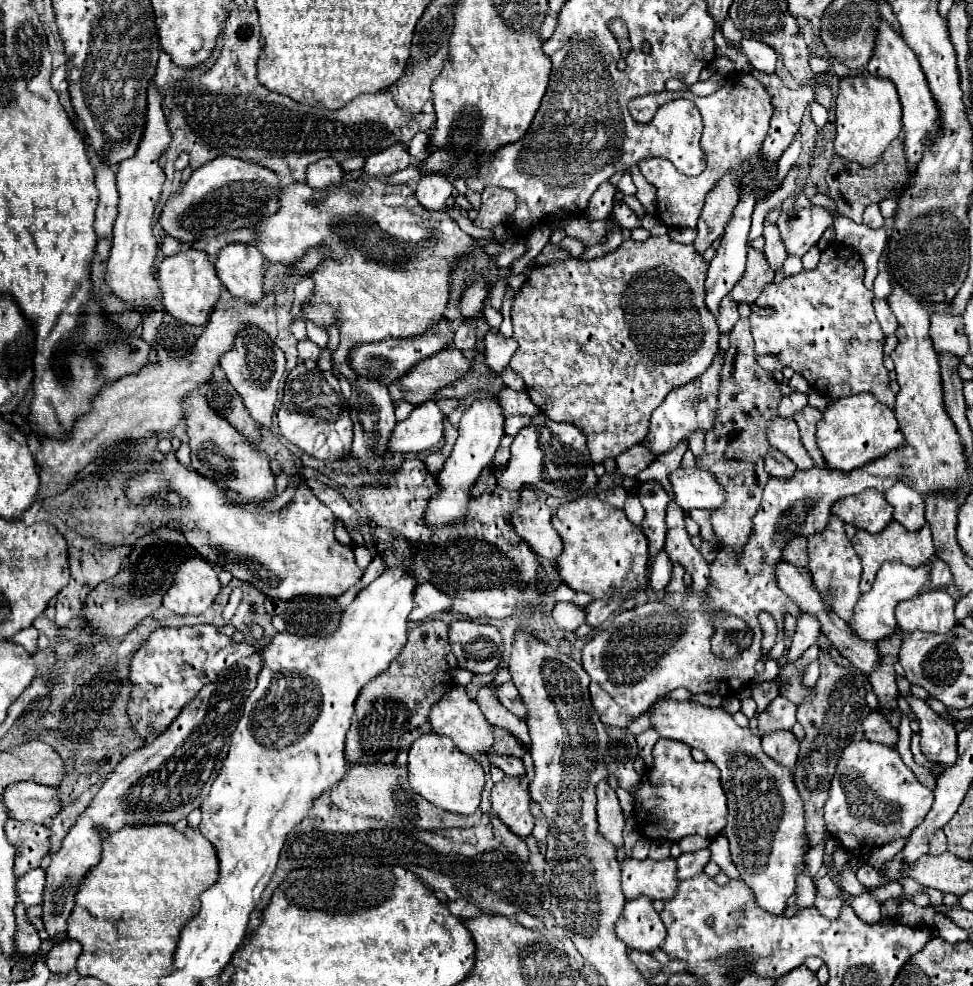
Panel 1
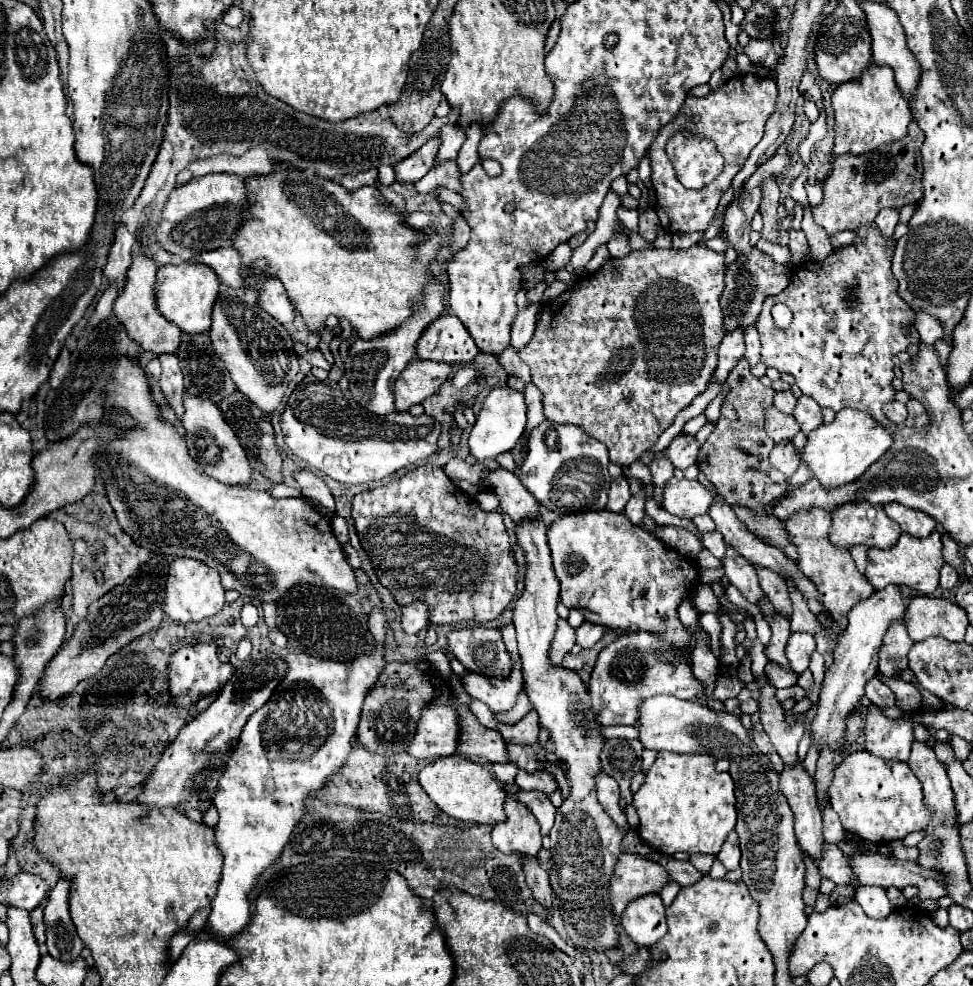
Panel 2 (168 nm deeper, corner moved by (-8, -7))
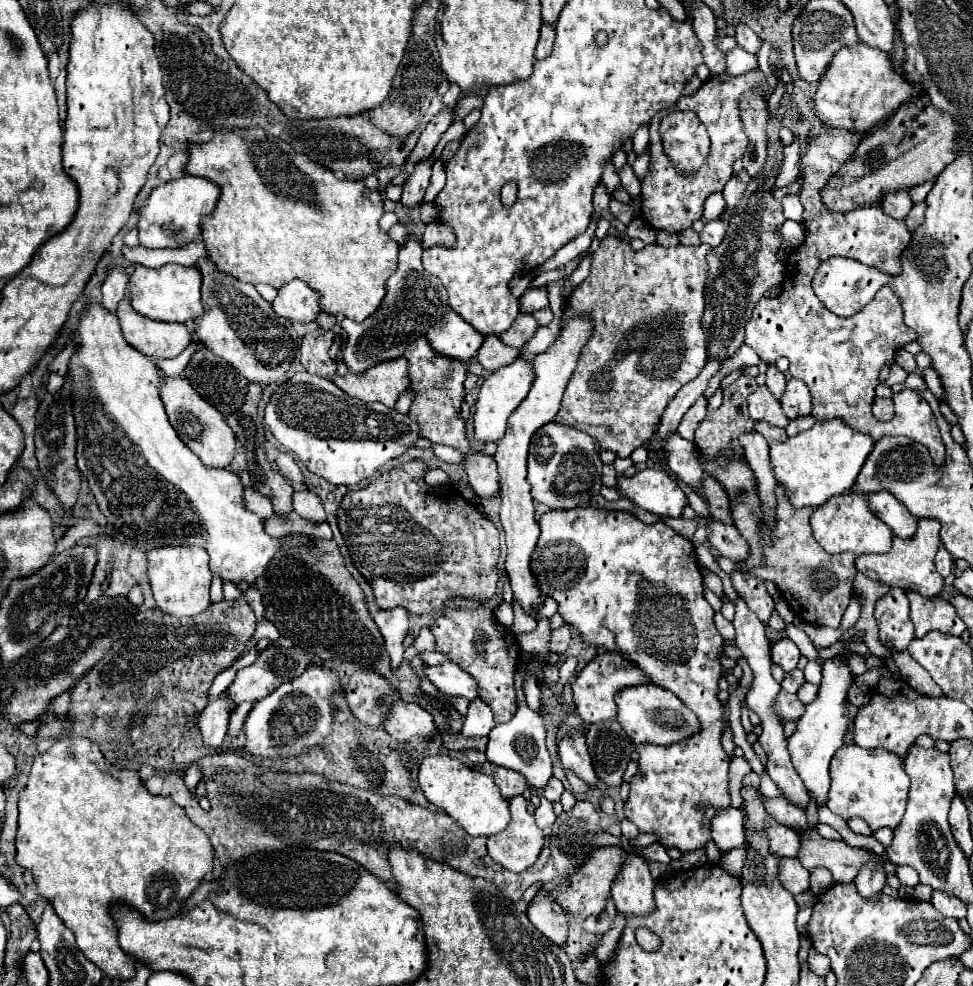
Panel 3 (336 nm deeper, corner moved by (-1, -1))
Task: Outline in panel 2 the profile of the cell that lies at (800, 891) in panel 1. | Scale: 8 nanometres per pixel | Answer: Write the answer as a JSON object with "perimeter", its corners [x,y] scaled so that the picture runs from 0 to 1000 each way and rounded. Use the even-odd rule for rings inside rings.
{"perimeter":[[[822,770],[816,776],[806,776],[806,782],[802,784],[802,802],[808,806],[816,825],[820,857],[837,877],[843,879],[847,865],[845,825],[841,825],[841,818],[837,816],[837,792]]]}

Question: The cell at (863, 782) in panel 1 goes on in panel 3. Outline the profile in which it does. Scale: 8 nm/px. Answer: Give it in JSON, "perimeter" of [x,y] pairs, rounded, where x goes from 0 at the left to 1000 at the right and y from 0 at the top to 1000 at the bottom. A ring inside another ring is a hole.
{"perimeter":[[[866,756],[854,770],[854,800],[850,818],[866,829],[885,829],[897,843],[903,839],[922,839],[926,835],[934,790],[922,766],[910,760],[887,760],[883,756]]]}

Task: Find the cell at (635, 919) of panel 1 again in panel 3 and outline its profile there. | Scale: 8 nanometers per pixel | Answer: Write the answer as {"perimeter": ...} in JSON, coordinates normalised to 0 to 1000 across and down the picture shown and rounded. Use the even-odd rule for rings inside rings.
{"perimeter":[[[642,863],[640,879],[636,881],[630,898],[628,910],[632,920],[640,928],[665,928],[673,922],[671,914],[673,894],[669,889],[667,877],[661,869]]]}

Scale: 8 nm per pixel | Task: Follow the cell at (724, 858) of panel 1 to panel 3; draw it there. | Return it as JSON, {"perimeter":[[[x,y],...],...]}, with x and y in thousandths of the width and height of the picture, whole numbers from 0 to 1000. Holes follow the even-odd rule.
{"perimeter":[[[743,818],[731,831],[731,851],[737,855],[741,865],[762,859],[766,855],[766,841],[764,841],[764,827],[762,820]]]}

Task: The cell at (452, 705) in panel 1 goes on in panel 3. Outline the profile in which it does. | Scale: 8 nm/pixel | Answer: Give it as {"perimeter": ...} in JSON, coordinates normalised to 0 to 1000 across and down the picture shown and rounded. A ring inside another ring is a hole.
{"perimeter":[[[406,711],[398,723],[394,739],[408,752],[418,752],[427,745],[447,745],[445,727],[427,713]]]}

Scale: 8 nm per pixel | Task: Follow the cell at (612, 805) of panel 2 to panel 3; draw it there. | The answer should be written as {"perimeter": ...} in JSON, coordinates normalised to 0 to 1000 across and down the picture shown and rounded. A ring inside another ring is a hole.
{"perimeter":[[[587,739],[575,754],[575,768],[579,774],[579,780],[587,780],[591,782],[591,786],[595,786],[601,794],[605,794],[605,798],[614,796],[614,786],[609,782],[607,776],[607,768],[603,764],[603,756],[601,756],[601,745],[593,739]]]}

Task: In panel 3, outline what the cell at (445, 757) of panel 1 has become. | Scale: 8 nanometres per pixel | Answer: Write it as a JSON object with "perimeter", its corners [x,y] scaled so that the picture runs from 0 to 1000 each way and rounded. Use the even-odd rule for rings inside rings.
{"perimeter":[[[461,766],[437,768],[431,778],[431,796],[441,814],[455,820],[472,839],[476,839],[486,849],[505,849],[509,845],[515,845],[525,831],[523,812],[513,804],[509,792],[503,786],[486,782],[474,772],[464,770]]]}

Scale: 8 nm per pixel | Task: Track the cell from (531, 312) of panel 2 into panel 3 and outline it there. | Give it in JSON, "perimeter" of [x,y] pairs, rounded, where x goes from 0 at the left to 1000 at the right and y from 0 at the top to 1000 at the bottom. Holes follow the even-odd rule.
{"perimeter":[[[556,289],[552,293],[546,293],[542,295],[535,303],[533,303],[533,309],[535,309],[535,317],[548,317],[548,313],[558,313],[564,309],[564,303],[562,303],[562,289]]]}

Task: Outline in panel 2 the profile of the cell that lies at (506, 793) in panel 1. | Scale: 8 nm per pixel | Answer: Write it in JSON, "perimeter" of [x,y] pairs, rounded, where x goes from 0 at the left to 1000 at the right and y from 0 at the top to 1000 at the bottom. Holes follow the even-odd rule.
{"perimeter":[[[528,806],[520,808],[518,814],[520,833],[514,833],[506,839],[506,855],[516,865],[532,865],[532,867],[553,867],[557,861],[555,839]]]}

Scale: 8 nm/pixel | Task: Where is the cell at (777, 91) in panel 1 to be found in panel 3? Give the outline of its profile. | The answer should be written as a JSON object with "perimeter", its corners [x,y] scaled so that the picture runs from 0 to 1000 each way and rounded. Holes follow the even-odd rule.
{"perimeter":[[[764,171],[760,177],[755,175],[755,177],[747,184],[747,188],[745,188],[745,192],[743,192],[743,200],[745,200],[747,210],[753,210],[753,208],[760,206],[760,202],[762,202],[762,198],[764,198],[766,190],[768,190],[768,173]]]}

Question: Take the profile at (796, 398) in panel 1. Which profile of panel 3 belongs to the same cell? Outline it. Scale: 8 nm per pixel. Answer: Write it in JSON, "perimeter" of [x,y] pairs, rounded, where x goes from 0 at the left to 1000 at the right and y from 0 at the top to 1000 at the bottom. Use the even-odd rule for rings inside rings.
{"perimeter":[[[792,368],[790,372],[788,372],[788,386],[786,386],[786,390],[792,395],[792,399],[799,403],[799,405],[803,405],[803,401],[805,401],[805,397],[807,397],[807,382],[805,382],[805,378]]]}

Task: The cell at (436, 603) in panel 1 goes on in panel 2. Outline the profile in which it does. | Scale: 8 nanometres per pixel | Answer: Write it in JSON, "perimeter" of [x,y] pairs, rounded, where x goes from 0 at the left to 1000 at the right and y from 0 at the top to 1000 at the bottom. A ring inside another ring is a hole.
{"perimeter":[[[425,610],[413,616],[413,638],[421,644],[430,644],[442,630],[442,618],[436,610]]]}

